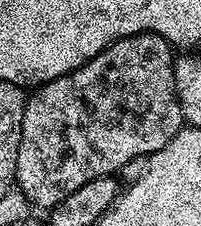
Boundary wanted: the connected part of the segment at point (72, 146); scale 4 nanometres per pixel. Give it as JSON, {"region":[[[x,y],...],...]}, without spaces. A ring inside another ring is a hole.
{"region":[[[144,31],[138,35],[128,35],[122,39],[116,39],[110,47],[103,49],[103,53],[91,57],[91,61],[87,61],[87,65],[79,65],[79,69],[75,69],[71,73],[67,73],[63,77],[55,77],[55,81],[42,83],[25,101],[25,112],[21,122],[21,140],[19,141],[19,153],[17,154],[16,190],[23,192],[34,208],[52,209],[67,197],[67,193],[75,193],[75,189],[79,189],[79,185],[87,185],[87,181],[92,179],[112,176],[117,173],[113,171],[127,166],[132,159],[139,158],[138,160],[140,160],[142,157],[154,155],[159,149],[163,149],[163,145],[167,145],[167,141],[171,141],[171,137],[179,134],[183,126],[181,106],[175,93],[174,62],[175,51],[174,48],[170,47],[169,42],[155,33]]]}

